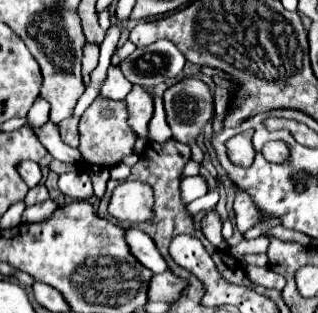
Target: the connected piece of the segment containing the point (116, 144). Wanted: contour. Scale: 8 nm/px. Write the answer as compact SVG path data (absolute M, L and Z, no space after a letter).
M97 97L87 111L81 115L79 121L79 135L81 135L81 143L79 143L79 151L83 157L83 165L85 167L115 167L123 161L125 155L129 155L133 151L133 145L137 141L133 129L127 123L129 119L129 111L127 111L127 103L125 101L113 101L107 97Z

